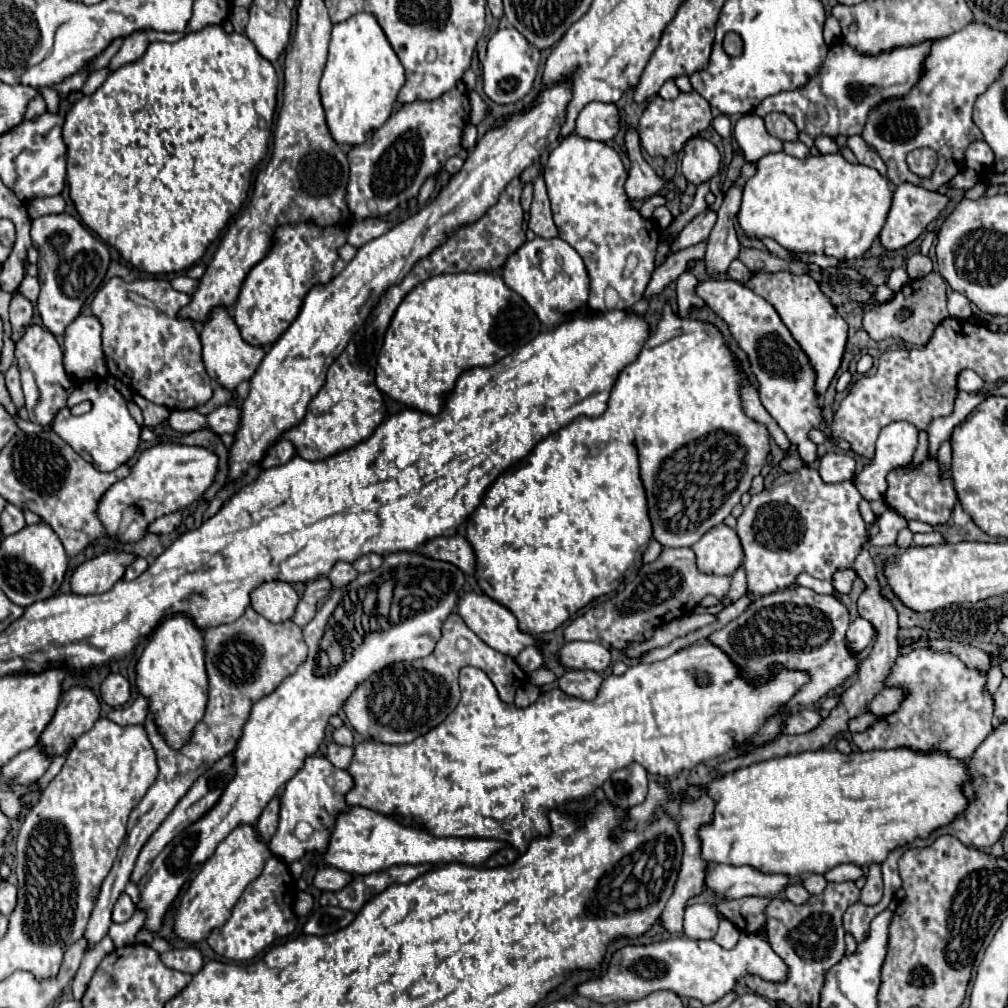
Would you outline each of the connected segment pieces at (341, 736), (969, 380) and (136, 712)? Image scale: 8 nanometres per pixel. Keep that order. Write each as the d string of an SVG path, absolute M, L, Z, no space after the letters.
M345 725L336 728L333 732L333 741L343 746L353 746L354 738L352 730Z
M961 370L959 378L957 378L957 388L963 392L979 392L983 388L983 380L981 376L977 376L973 370Z
M139 696L131 706L123 708L113 708L107 718L119 726L129 726L129 724L141 724L149 712L149 698Z

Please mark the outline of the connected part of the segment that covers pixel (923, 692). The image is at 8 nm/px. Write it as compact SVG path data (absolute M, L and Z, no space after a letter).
M927 636L921 638L905 638L901 640L901 646L913 646L917 640L925 640L925 646L913 648L909 654L899 654L889 676L885 678L887 688L901 688L905 690L905 698L899 704L899 708L887 716L881 716L875 720L873 726L869 726L863 732L853 734L853 742L859 750L887 750L897 746L907 746L917 752L929 752L929 750L943 750L955 758L971 758L975 748L991 734L993 722L995 722L995 704L993 696L985 690L987 686L987 672L977 668L967 668L963 660L953 652L937 652L929 642Z

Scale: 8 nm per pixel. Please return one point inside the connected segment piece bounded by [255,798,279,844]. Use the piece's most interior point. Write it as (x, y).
(267, 824)

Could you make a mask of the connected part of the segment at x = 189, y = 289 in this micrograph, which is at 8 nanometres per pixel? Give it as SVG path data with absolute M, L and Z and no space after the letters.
M177 276L177 278L173 278L171 286L173 286L175 290L191 296L191 294L195 292L195 288L197 288L197 280L193 280L193 278L189 278L189 276Z

